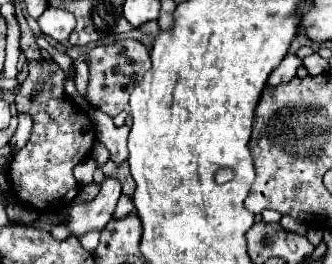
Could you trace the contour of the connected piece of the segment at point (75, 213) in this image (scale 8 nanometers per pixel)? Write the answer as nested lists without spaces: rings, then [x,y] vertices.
[[[105,177],[105,181],[101,183],[101,191],[95,197],[95,201],[85,203],[85,205],[73,203],[67,209],[67,221],[65,223],[71,227],[75,237],[81,237],[91,227],[103,229],[103,225],[107,225],[107,221],[111,221],[119,197],[121,197],[119,179]]]

